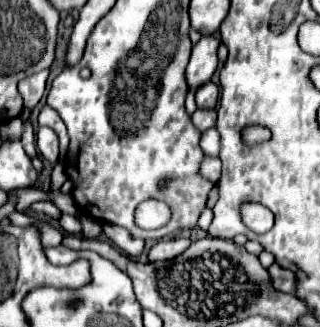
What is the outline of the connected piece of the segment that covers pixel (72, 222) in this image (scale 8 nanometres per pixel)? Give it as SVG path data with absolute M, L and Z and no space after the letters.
M62 214L60 216L60 226L64 228L64 232L80 232L80 220L76 216L66 216Z

